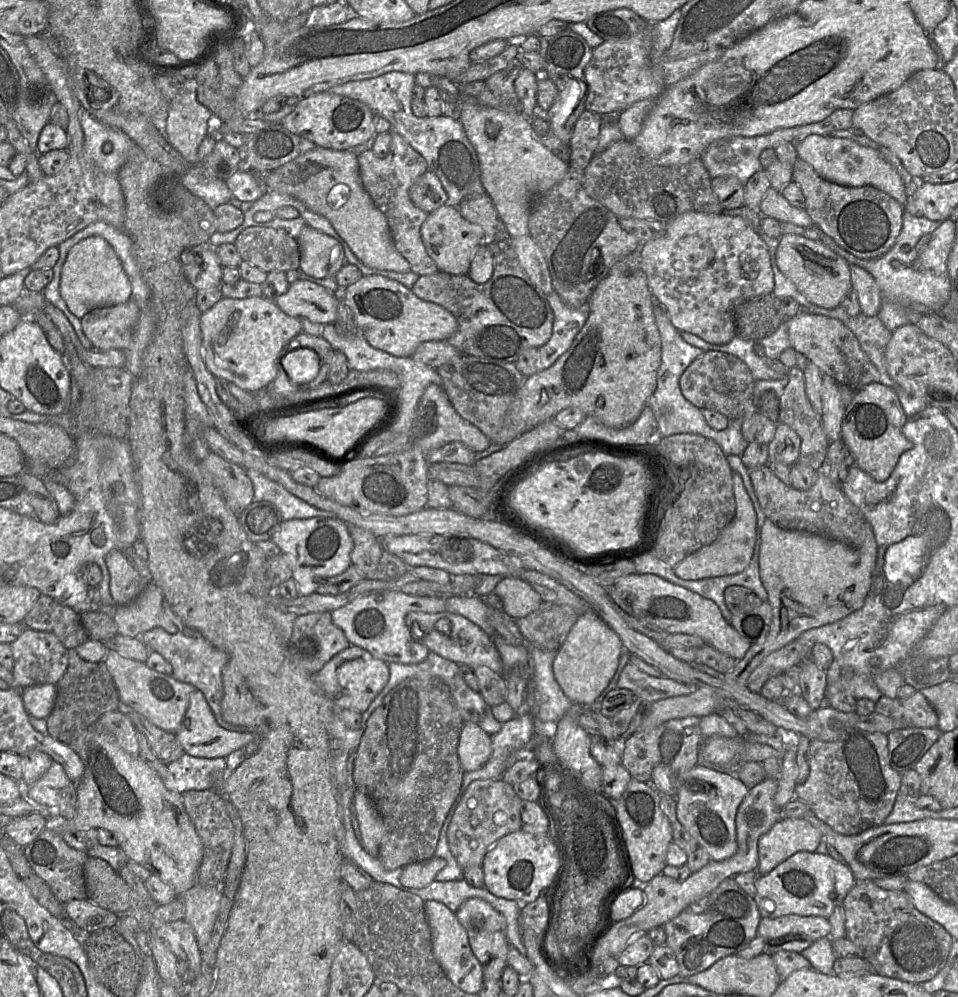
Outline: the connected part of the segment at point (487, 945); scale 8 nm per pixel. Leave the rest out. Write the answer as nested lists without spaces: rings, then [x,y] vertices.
[[[476,897],[465,900],[457,909],[455,915],[466,930],[471,950],[481,964],[483,980],[500,981],[502,972],[507,966],[509,948],[505,918],[489,903]]]

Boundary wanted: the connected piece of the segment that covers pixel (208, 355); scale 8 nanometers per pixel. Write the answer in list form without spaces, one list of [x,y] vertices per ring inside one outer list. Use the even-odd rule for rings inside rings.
[[[222,298],[201,315],[203,358],[215,378],[234,383],[243,390],[264,389],[277,375],[276,359],[294,337],[303,332],[299,318],[285,314],[268,298]]]

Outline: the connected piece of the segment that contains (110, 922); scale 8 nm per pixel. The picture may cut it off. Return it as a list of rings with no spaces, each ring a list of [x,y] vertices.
[[[88,899],[72,900],[64,904],[66,917],[79,928],[93,932],[104,928],[114,928],[118,915],[108,911]]]

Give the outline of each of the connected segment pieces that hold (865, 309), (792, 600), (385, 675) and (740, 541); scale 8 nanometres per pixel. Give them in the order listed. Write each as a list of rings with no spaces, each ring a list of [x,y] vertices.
[[[850,265],[852,288],[857,292],[861,313],[877,316],[883,301],[883,295],[873,276],[856,265]]]
[[[766,518],[761,529],[759,572],[772,608],[771,628],[763,641],[752,644],[732,670],[724,674],[723,680],[733,686],[747,687],[750,674],[771,653],[794,641],[807,630],[836,622],[860,609],[870,590],[877,552],[876,539],[869,523],[864,524],[864,539],[860,547],[852,548],[840,541],[820,535],[783,529]]]
[[[350,645],[333,656],[314,674],[314,680],[338,709],[352,709],[363,713],[389,680],[388,663],[374,658],[368,651]]]
[[[732,472],[732,480],[736,500],[734,519],[721,530],[710,545],[698,549],[673,567],[675,574],[681,579],[700,580],[733,575],[742,572],[750,564],[756,542],[757,515],[740,474]]]

